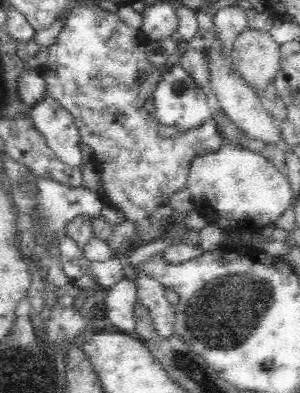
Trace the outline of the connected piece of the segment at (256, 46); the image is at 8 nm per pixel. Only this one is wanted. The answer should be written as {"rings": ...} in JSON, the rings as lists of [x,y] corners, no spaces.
{"rings":[[[247,25],[246,29],[235,39],[233,50],[229,60],[233,71],[235,71],[246,85],[249,85],[257,94],[261,95],[275,81],[276,73],[280,69],[281,55],[280,44],[276,43],[270,32],[264,33],[257,29],[252,29]]]}

